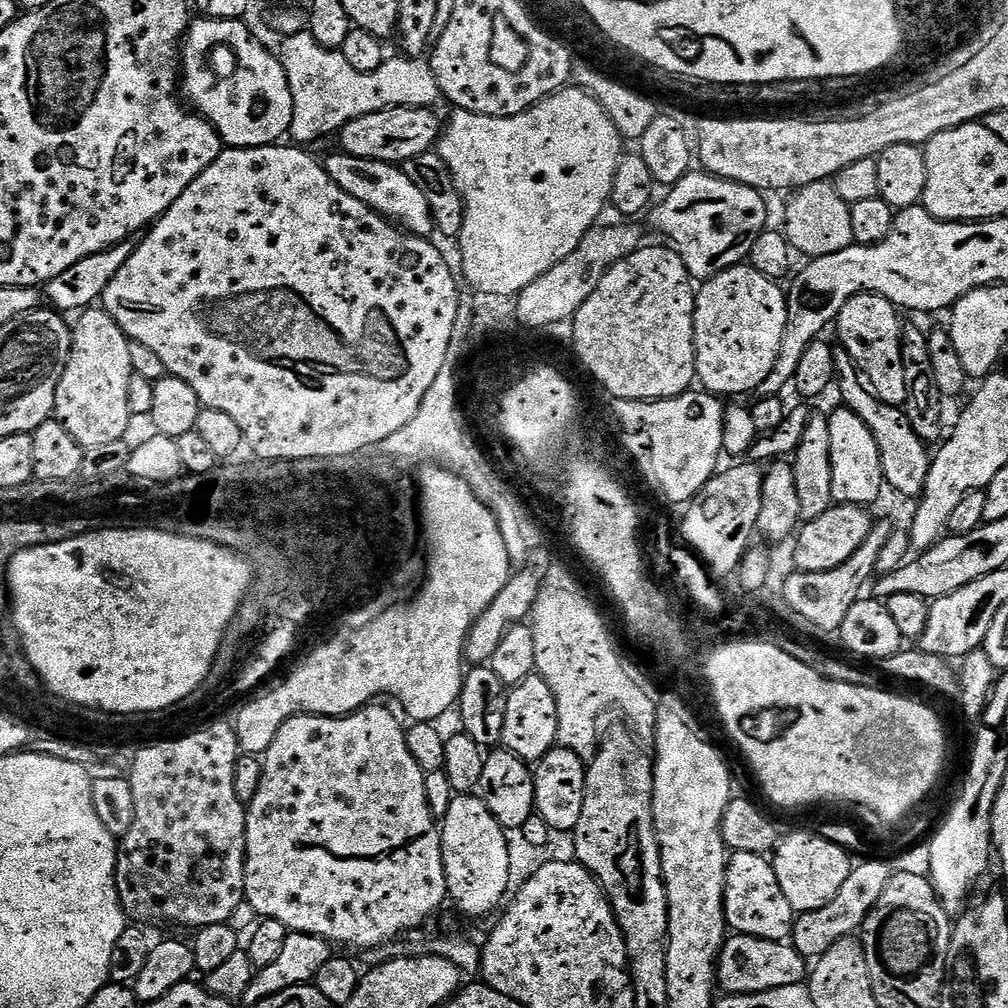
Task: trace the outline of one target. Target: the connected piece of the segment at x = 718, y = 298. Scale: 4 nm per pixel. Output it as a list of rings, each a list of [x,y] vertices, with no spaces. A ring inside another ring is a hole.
[[[737,266],[703,281],[696,292],[694,310],[696,380],[704,383],[701,384],[703,391],[721,398],[740,398],[738,396],[743,392],[755,393],[770,370],[774,370],[787,325],[788,298],[785,289],[777,281],[758,274],[758,270],[750,266]]]

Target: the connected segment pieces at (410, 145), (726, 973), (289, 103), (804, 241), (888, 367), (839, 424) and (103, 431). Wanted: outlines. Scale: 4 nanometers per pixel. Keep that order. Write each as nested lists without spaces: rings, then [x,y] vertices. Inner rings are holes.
[[[383,108],[370,114],[362,114],[362,118],[354,118],[346,122],[338,133],[339,151],[350,154],[354,158],[370,158],[374,162],[386,162],[403,166],[407,160],[418,158],[422,154],[433,151],[442,135],[442,120],[432,108]]]
[[[732,934],[725,939],[720,950],[718,984],[725,993],[733,996],[749,996],[755,992],[769,992],[775,988],[804,984],[809,975],[809,961],[798,954],[791,942]]]
[[[211,18],[193,19],[186,33],[186,41],[182,46],[182,88],[188,91],[188,96],[192,99],[191,107],[219,132],[221,141],[229,148],[267,148],[283,141],[288,136],[288,128],[292,125],[292,115],[294,114],[294,98],[290,94],[290,82],[286,78],[286,70],[280,65],[279,55],[275,51],[268,52],[268,48],[260,40],[252,37],[250,29],[244,25],[243,19],[238,20],[214,20]]]
[[[829,181],[807,184],[797,189],[784,212],[782,230],[795,253],[804,254],[807,259],[825,257],[849,248],[855,240],[854,229],[851,227],[850,208],[840,195],[835,185]]]
[[[862,292],[850,298],[842,306],[840,315],[834,321],[834,328],[840,331],[839,343],[856,363],[861,376],[869,388],[882,402],[902,406],[908,397],[906,390],[906,370],[902,366],[902,319],[896,305],[885,296],[876,296],[872,292]]]
[[[843,406],[837,407],[836,413],[828,416],[830,426],[830,458],[832,459],[832,498],[836,504],[858,504],[872,506],[872,503],[880,496],[880,491],[885,491],[884,471],[878,454],[878,442],[874,442],[874,434],[850,409]]]
[[[93,306],[79,313],[72,333],[72,353],[58,382],[55,419],[86,450],[118,442],[129,434],[128,423],[134,420],[128,405],[128,391],[134,375],[130,366],[130,346],[125,329],[107,312]]]

